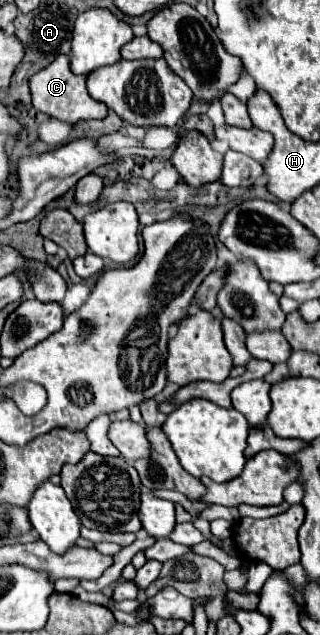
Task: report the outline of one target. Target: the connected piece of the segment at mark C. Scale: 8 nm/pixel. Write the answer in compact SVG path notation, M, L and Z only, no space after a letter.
M58 55L58 59L54 59L54 63L50 63L50 67L44 67L42 71L38 71L38 75L32 75L30 91L32 91L32 105L36 111L46 113L46 115L50 115L58 121L70 123L70 125L74 125L82 119L104 119L108 115L106 103L94 101L88 95L86 75L74 75L70 71L68 55Z

